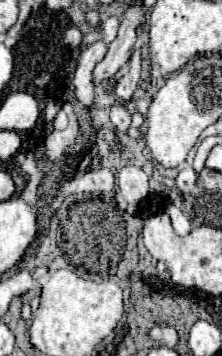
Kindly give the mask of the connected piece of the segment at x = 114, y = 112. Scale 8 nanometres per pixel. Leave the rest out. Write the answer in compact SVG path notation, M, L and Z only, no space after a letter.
M120 102L110 110L110 118L112 118L112 124L114 124L118 136L128 134L128 128L130 128L130 114L126 112L126 108L124 108Z

